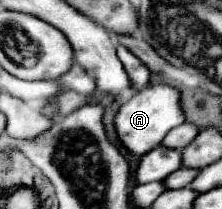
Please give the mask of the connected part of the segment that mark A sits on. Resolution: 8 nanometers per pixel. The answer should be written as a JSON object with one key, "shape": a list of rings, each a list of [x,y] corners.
{"shape":[[[149,85],[141,91],[137,91],[127,103],[121,105],[117,117],[115,117],[115,127],[119,133],[121,143],[129,149],[129,153],[133,155],[145,155],[151,149],[159,147],[161,141],[165,139],[165,135],[177,127],[185,123],[185,113],[181,107],[181,91],[171,87],[171,85]]]}

